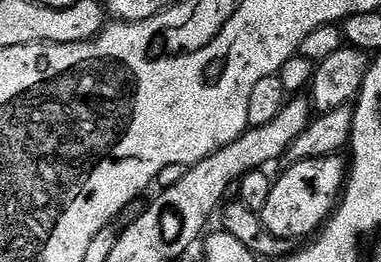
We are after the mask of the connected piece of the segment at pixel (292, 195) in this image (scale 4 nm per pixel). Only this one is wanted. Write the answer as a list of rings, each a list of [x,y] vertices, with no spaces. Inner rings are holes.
[[[342,157],[314,158],[304,162],[293,162],[286,167],[280,178],[273,181],[273,192],[269,192],[269,200],[261,212],[263,226],[273,236],[296,240],[310,239],[319,233],[324,222],[331,217],[343,193],[349,169]]]

